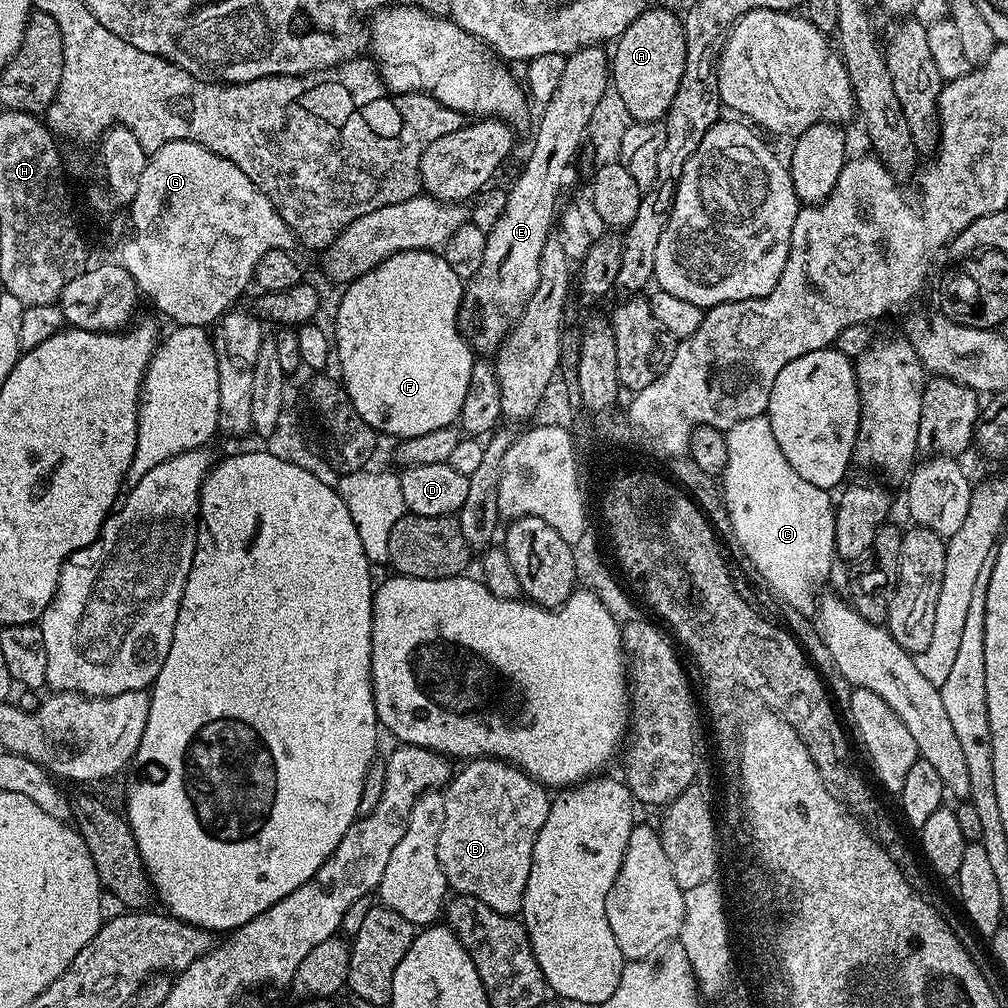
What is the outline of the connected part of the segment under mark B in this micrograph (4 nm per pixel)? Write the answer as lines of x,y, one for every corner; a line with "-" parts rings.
481,758
465,763
463,767
464,769
461,772
459,769
443,789
444,801
446,802
446,822
442,822
442,830
438,834
438,862
442,866
445,878
448,879
448,887
453,893
478,898
478,902
486,902
486,906
490,906
490,910
498,910
498,914
503,916
516,916
520,912
520,907
524,901
526,882
530,878
534,842
546,822
546,814
550,814
552,800
550,799
549,789
533,780
531,776
526,775
521,768
515,768
506,760

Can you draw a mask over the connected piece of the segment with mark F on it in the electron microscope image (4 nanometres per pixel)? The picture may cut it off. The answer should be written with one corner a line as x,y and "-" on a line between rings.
406,250
386,258
374,270
362,274
357,280
343,289
340,296
340,305
336,308
336,336
334,332
334,360
340,363
339,379
342,381
344,388
348,391
350,402
354,402
354,410
377,434
384,432
388,436
396,436
397,441
414,438
416,435
427,434
432,430
439,430
442,427
455,425
460,419
462,410
462,401
466,398
466,386
470,386
470,370
474,363
474,353
471,346
468,345
461,332
456,319
460,313
460,303
464,297
465,285
450,270
450,262
444,260
443,255
436,250

